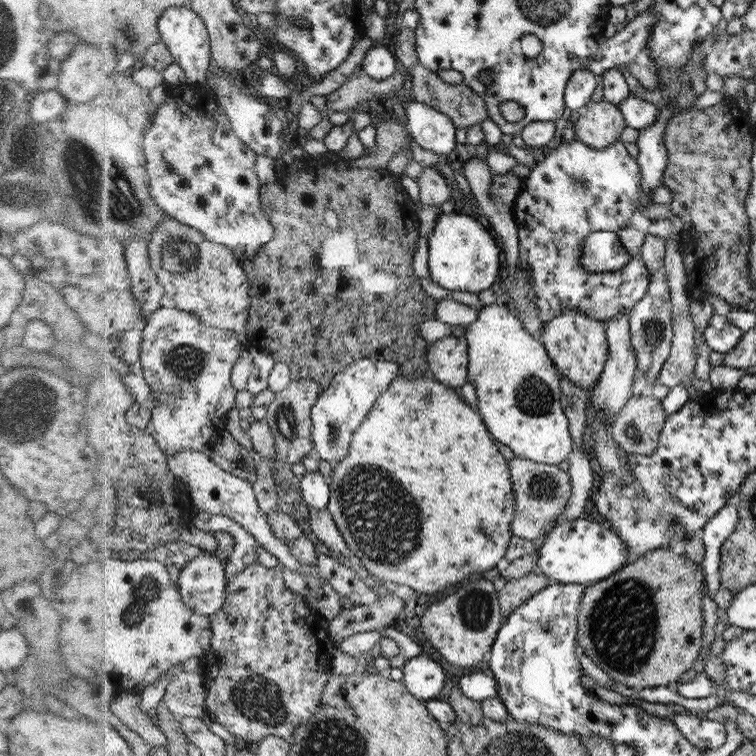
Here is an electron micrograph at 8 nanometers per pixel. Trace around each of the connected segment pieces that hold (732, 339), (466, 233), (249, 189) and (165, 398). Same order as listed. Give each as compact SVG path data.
M717 314L712 315L708 321L708 327L703 331L706 343L712 351L722 354L738 347L743 334L744 332L729 322L726 316Z
M442 214L428 238L428 267L431 279L451 291L479 293L490 289L498 275L500 248L489 230L472 215Z
M188 85L182 92L174 90L174 98L158 106L154 126L146 134L145 149L150 175L152 195L163 206L170 218L200 230L211 242L228 246L241 262L252 260L263 252L274 239L274 224L262 206L262 185L256 174L258 152L234 130L234 124L226 110L200 110L194 108L195 87Z
M160 307L150 316L144 328L144 343L141 350L145 377L150 383L157 406L152 405L152 419L147 431L160 444L166 454L174 455L186 449L209 451L222 434L227 434L227 416L236 408L238 388L233 381L233 370L247 350L237 331L216 328L206 324L194 312L175 307Z

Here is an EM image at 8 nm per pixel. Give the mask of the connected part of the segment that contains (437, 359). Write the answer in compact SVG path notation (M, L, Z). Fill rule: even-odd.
M445 337L428 346L427 374L448 387L459 388L467 383L469 344L466 337Z

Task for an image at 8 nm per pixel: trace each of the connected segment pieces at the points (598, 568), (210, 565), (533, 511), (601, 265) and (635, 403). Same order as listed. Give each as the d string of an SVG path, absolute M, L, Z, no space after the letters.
M590 515L556 524L538 548L538 560L535 563L538 563L540 572L553 582L593 585L624 567L628 562L628 554L630 551L626 541L614 529Z
M206 551L190 561L179 578L184 601L196 613L211 617L228 601L228 570L222 557Z
M520 457L512 458L511 474L515 490L515 519L512 528L517 537L534 542L540 533L558 519L558 515L568 507L568 499L572 498L571 480L568 472L556 464L542 464Z
M592 232L583 241L582 257L579 264L590 273L616 272L636 261L628 250L620 245L614 232Z
M650 393L633 395L612 421L612 436L628 454L650 456L659 448L667 419L661 401Z

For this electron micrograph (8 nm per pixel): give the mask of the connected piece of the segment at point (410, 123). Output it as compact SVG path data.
M411 98L407 99L404 108L408 131L422 148L443 158L456 148L456 124L446 113Z

